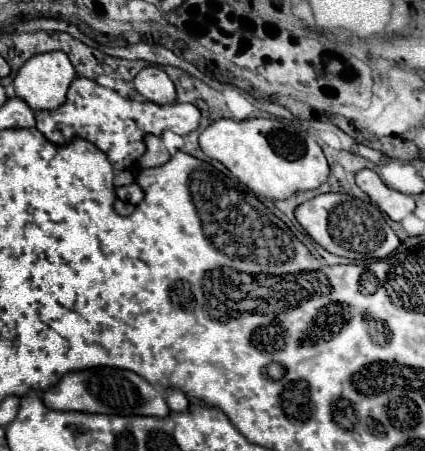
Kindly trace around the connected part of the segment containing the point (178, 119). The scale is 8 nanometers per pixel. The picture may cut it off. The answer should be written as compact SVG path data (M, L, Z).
M76 78L70 88L68 88L68 94L66 94L66 102L54 110L40 110L36 112L36 128L54 144L68 144L72 138L80 136L80 138L86 138L90 140L94 146L98 146L110 160L110 164L114 166L114 170L130 170L138 158L142 156L142 152L146 152L146 146L144 146L144 136L146 134L156 134L160 136L162 130L172 130L180 136L184 134L190 134L192 130L196 130L200 124L200 110L194 106L194 104L180 104L180 102L174 102L174 104L164 104L164 106L158 106L154 102L136 102L136 100L130 100L130 98L124 98L120 96L116 90L108 90L100 84L96 84L94 80L88 80L88 78Z

